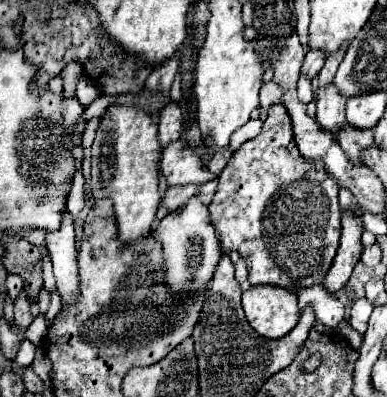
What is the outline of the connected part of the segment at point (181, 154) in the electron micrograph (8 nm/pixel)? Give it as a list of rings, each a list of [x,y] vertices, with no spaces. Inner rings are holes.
[[[181,140],[169,144],[161,152],[161,174],[169,186],[187,186],[187,184],[204,184],[214,178],[206,167],[201,166],[197,154]]]

